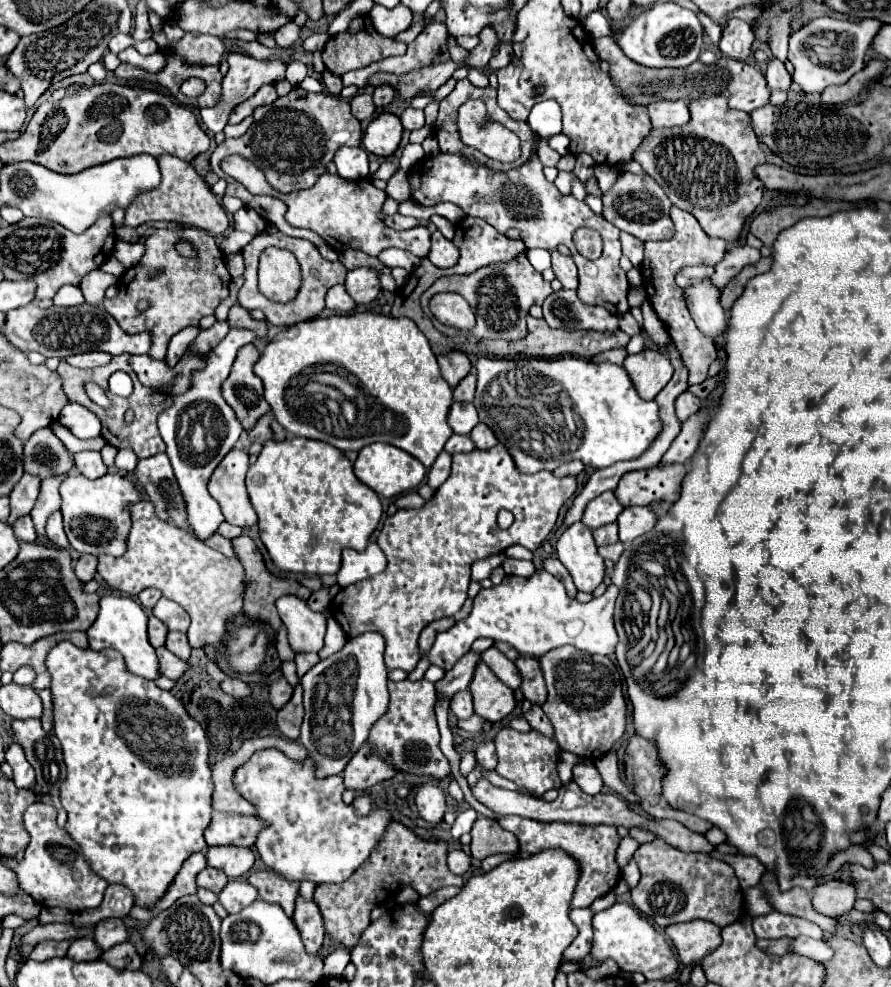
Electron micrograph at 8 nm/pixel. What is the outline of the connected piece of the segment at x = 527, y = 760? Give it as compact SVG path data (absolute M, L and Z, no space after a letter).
M504 727L496 733L494 737L496 753L498 753L498 775L504 779L514 781L520 787L526 787L534 795L542 797L548 789L560 789L560 779L558 779L558 757L560 757L560 747L556 741L540 735L538 731L530 733L518 733L510 727Z

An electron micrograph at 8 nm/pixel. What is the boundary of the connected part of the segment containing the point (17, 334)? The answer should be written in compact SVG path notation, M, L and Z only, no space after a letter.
M30 303L18 309L8 311L6 325L4 325L4 335L18 347L20 351L38 351L44 357L58 357L66 359L76 353L86 353L86 351L104 351L110 355L140 355L146 353L150 347L148 335L128 335L122 331L104 311L104 305L88 305L82 303L78 307L50 307L50 309L40 309L38 305Z

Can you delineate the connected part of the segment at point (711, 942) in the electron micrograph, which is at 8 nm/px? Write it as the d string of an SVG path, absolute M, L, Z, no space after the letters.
M688 921L674 923L666 929L666 935L676 945L678 957L684 965L700 963L708 953L716 951L722 943L720 927L710 921Z

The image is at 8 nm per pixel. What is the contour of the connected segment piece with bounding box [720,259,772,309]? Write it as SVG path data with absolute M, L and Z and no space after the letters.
M760 259L758 263L754 263L754 265L750 265L750 267L744 267L732 281L728 281L726 287L722 289L722 297L720 297L722 307L724 307L724 309L730 309L732 303L742 295L744 285L746 285L752 277L756 277L756 275L760 275L760 273L766 273L766 271L770 269L770 265L772 265L770 259Z

